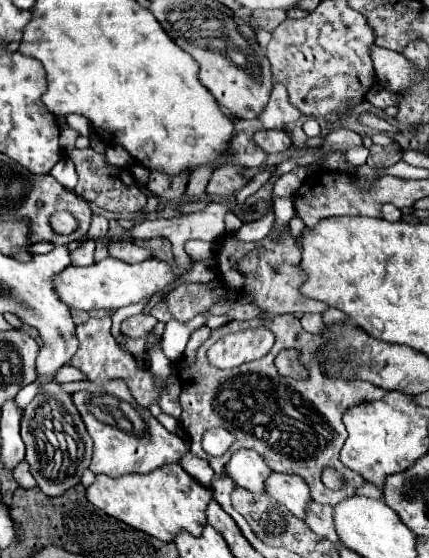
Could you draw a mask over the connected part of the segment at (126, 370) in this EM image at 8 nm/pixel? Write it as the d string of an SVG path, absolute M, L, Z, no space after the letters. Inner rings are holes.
M279 315L273 321L269 321L269 329L275 333L275 345L273 349L257 361L239 365L235 369L217 369L211 367L207 361L207 349L221 339L223 335L231 331L241 331L247 327L263 325L263 321L229 321L219 329L211 331L209 341L205 341L197 349L195 363L187 365L185 359L171 363L171 375L167 377L167 383L161 387L155 383L155 375L147 369L139 369L135 357L121 349L119 343L115 343L111 335L111 319L89 319L87 323L79 325L75 335L79 339L79 349L75 351L75 357L71 357L71 365L77 367L81 373L87 375L93 383L105 383L109 379L121 377L127 381L131 393L135 395L135 401L141 407L151 407L157 403L163 413L177 419L181 429L191 439L191 453L207 459L215 471L215 475L223 475L225 461L229 461L229 453L237 449L253 449L257 451L267 465L273 471L293 473L305 479L305 483L311 489L311 497L317 503L335 505L345 497L355 495L355 489L363 483L363 477L359 477L355 471L347 469L339 461L339 451L347 439L345 425L341 421L341 415L347 407L363 403L363 401L375 401L385 395L385 389L375 387L367 381L359 379L327 379L321 375L319 361L315 359L315 347L321 343L319 335L307 333L299 319L293 315ZM283 349L297 349L299 361L309 371L309 377L303 381L293 381L281 375L273 365L273 359ZM211 427L223 427L233 433L235 443L229 447L229 451L221 457L211 457L201 447L201 435ZM325 467L333 467L343 475L341 489L333 491L323 485L321 473Z

